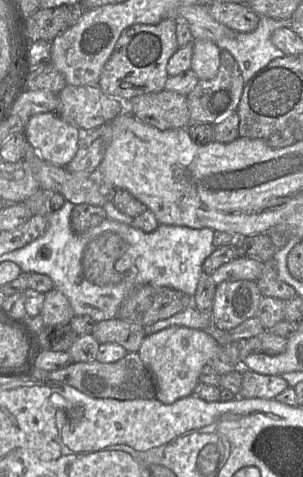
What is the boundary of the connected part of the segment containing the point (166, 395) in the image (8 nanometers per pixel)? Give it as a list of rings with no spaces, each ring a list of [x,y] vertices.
[[[173,326],[146,336],[137,353],[153,376],[156,399],[170,405],[192,395],[202,369],[209,364],[220,347],[207,330]]]

